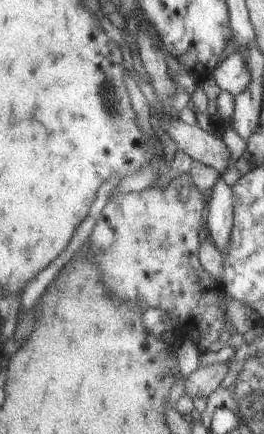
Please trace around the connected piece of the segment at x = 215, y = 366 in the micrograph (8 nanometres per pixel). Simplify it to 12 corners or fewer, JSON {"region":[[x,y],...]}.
{"region":[[229,362],[198,367],[183,377],[185,393],[208,399],[223,384]]}

